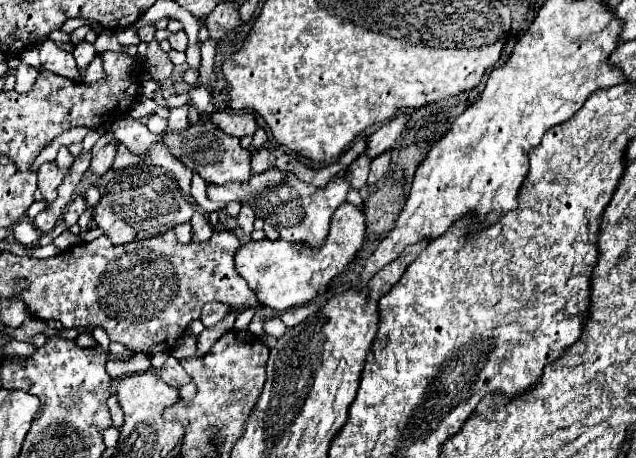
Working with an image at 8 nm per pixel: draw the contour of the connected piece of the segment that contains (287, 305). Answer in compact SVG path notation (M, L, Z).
M343 203L331 217L329 237L323 241L323 245L303 249L283 239L249 241L237 251L235 269L247 281L247 285L257 295L261 305L283 313L297 305L307 305L319 293L323 293L327 285L345 269L345 265L349 265L355 259L357 251L363 245L363 237L365 237L363 209L351 203Z

